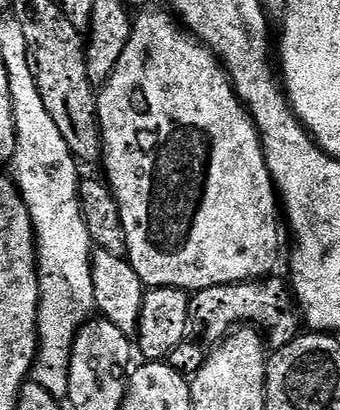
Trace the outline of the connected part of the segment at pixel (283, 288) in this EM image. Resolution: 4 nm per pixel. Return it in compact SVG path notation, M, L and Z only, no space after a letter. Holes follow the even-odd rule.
M265 277L251 282L234 282L197 290L190 297L190 316L186 320L186 336L166 361L176 371L191 376L206 364L208 355L241 324L251 324L266 332L272 350L281 350L302 330L302 311L289 283L280 278ZM268 330L268 334L267 334ZM272 341L272 342L271 342Z

